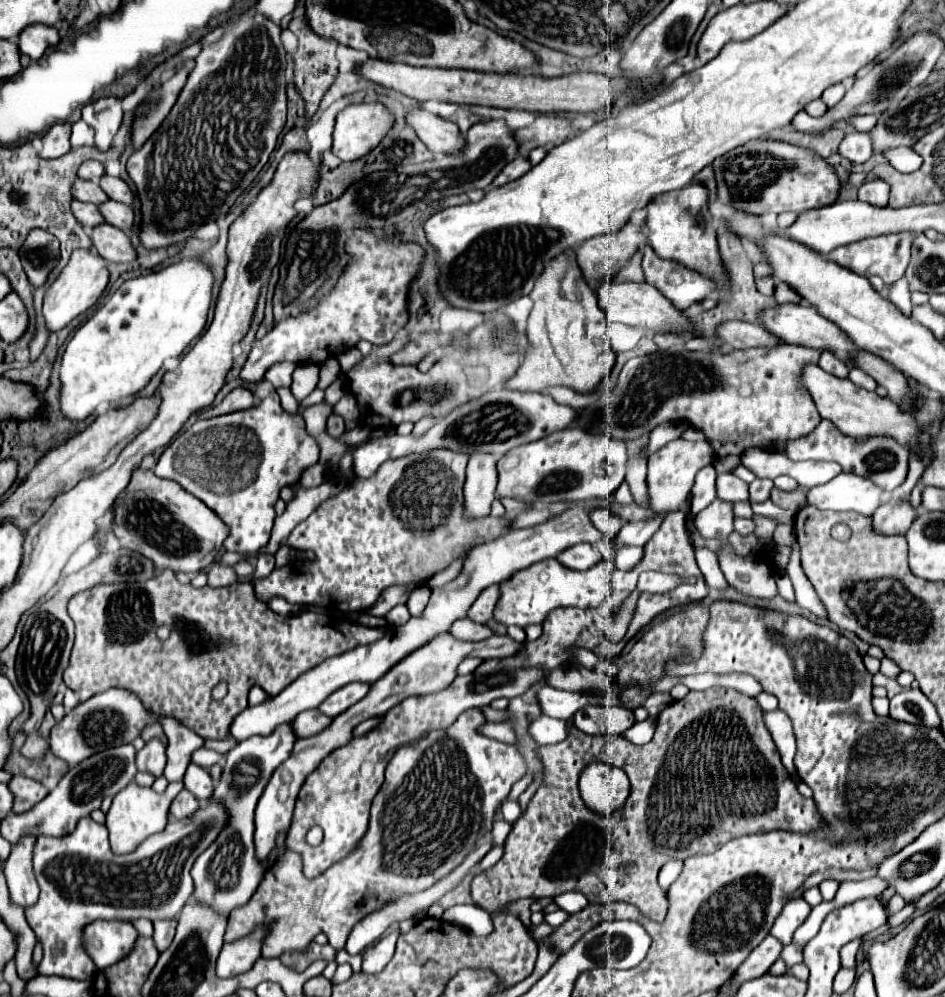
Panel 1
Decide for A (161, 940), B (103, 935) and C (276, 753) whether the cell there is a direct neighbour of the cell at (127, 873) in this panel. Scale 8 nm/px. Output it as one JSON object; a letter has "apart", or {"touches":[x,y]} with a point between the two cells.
{"A":{"touches":[164,918]},"B":{"touches":[93,921]},"C":{"touches":[210,845]}}

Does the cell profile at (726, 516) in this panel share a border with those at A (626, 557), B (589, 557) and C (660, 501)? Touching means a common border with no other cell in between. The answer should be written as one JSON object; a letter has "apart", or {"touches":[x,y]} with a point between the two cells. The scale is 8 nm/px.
{"A":"apart","B":"apart","C":"apart"}

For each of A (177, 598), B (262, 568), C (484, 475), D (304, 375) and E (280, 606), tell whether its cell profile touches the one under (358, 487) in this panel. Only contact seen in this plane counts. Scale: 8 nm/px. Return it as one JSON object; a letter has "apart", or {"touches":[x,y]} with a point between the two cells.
{"A":{"touches":[255,596]},"B":{"touches":[266,575]},"C":{"touches":[464,497]},"D":"apart","E":{"touches":[283,599]}}

